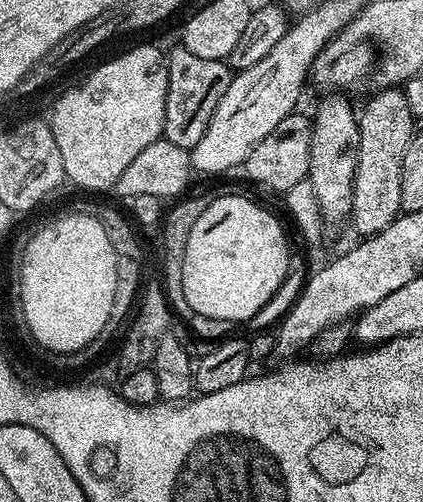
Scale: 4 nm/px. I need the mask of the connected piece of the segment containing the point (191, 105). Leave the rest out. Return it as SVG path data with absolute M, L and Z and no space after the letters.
M174 45L173 51L168 51L165 67L167 68L167 100L165 101L165 132L163 137L171 144L179 144L179 148L192 151L199 140L203 140L203 132L207 132L207 124L211 124L211 116L223 100L223 92L227 92L231 71L228 61L203 60L203 56L191 56L183 45Z

